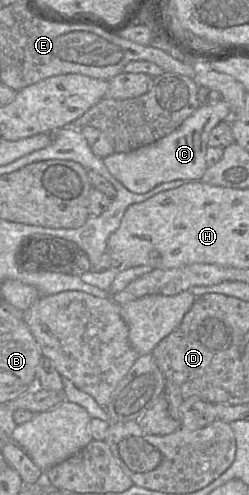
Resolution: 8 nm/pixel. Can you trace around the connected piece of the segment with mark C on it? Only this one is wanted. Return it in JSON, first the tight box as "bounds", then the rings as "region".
{"bounds":[103,99,230,194],"region":[[[224,99],[214,104],[200,105],[168,135],[130,152],[113,153],[103,159],[104,164],[128,190],[138,194],[146,193],[157,185],[172,180],[198,181],[207,169],[206,150],[209,133],[219,122],[230,117],[230,105]]]}

